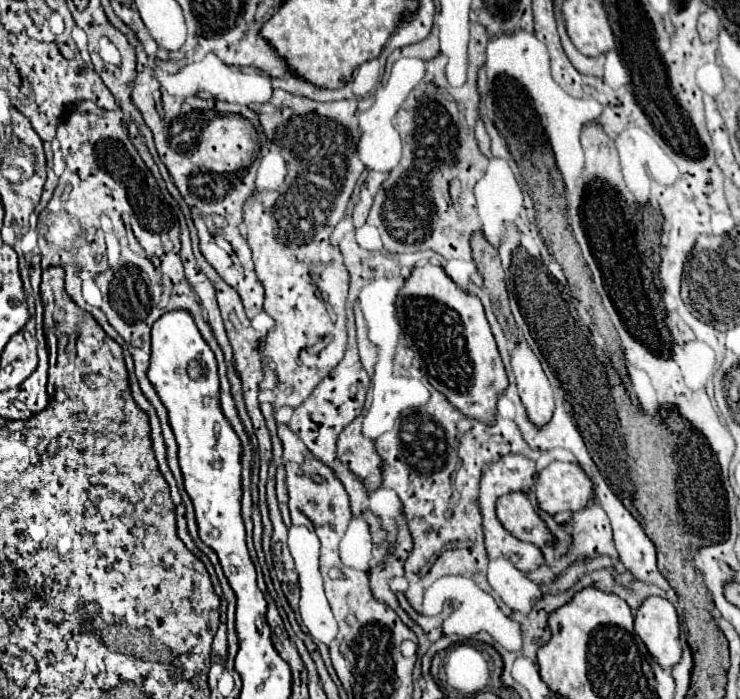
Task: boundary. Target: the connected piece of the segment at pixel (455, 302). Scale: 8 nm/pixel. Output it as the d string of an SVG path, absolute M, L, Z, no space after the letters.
M425 264L419 268L413 268L411 278L403 284L397 296L397 316L405 334L405 340L409 348L417 354L421 372L427 376L429 384L445 394L445 398L451 402L455 410L461 414L475 418L479 422L485 422L487 426L495 424L497 416L497 398L507 390L509 380L507 372L503 368L499 350L495 346L495 338L491 334L489 322L483 312L483 304L477 296L465 294L447 274L441 266Z

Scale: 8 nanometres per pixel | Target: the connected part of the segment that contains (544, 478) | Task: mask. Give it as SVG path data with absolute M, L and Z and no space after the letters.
M551 462L541 474L537 474L535 478L535 496L541 504L541 508L549 514L557 514L557 512L577 512L581 508L585 508L589 504L589 500L593 500L593 480L587 476L587 472L573 462Z

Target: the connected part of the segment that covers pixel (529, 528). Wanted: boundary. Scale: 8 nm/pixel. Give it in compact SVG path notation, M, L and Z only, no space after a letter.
M511 492L497 500L497 518L519 540L531 542L539 548L553 544L553 532L545 526L539 512L531 506L529 496L523 492Z

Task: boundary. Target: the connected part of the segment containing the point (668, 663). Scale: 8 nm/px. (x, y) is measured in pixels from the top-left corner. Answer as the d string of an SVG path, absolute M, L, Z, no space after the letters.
M651 596L635 614L635 632L645 642L661 668L671 670L681 662L683 648L679 640L679 618L671 602Z

